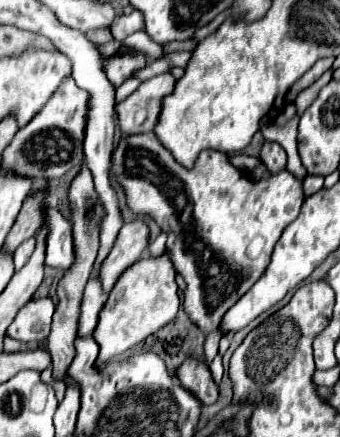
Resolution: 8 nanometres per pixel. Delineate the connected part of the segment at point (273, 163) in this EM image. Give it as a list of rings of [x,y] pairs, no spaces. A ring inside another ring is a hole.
[[[267,141],[267,143],[263,145],[263,149],[261,149],[261,163],[267,167],[267,171],[269,171],[271,175],[277,175],[279,171],[285,169],[285,165],[287,165],[287,155],[285,155],[285,151],[283,151],[281,145]]]

